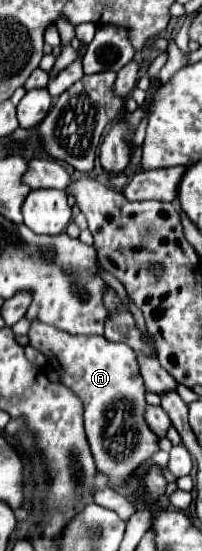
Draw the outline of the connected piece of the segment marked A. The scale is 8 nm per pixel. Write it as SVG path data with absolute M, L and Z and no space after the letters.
M33 321L29 345L41 351L57 369L63 385L79 395L85 405L85 431L97 463L97 471L107 477L113 491L133 493L131 479L159 451L159 437L145 421L145 385L139 373L137 353L127 345L111 345L103 335L69 335L47 323Z

